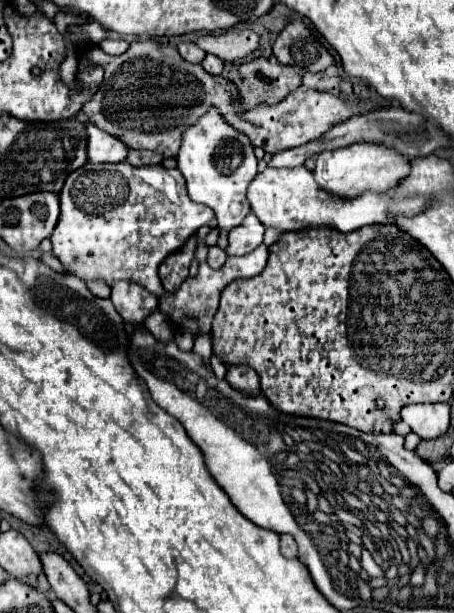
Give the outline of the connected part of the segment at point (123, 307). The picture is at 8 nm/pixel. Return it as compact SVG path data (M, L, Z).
M117 281L111 287L111 301L117 313L131 325L141 327L145 317L157 311L157 297L133 281Z

